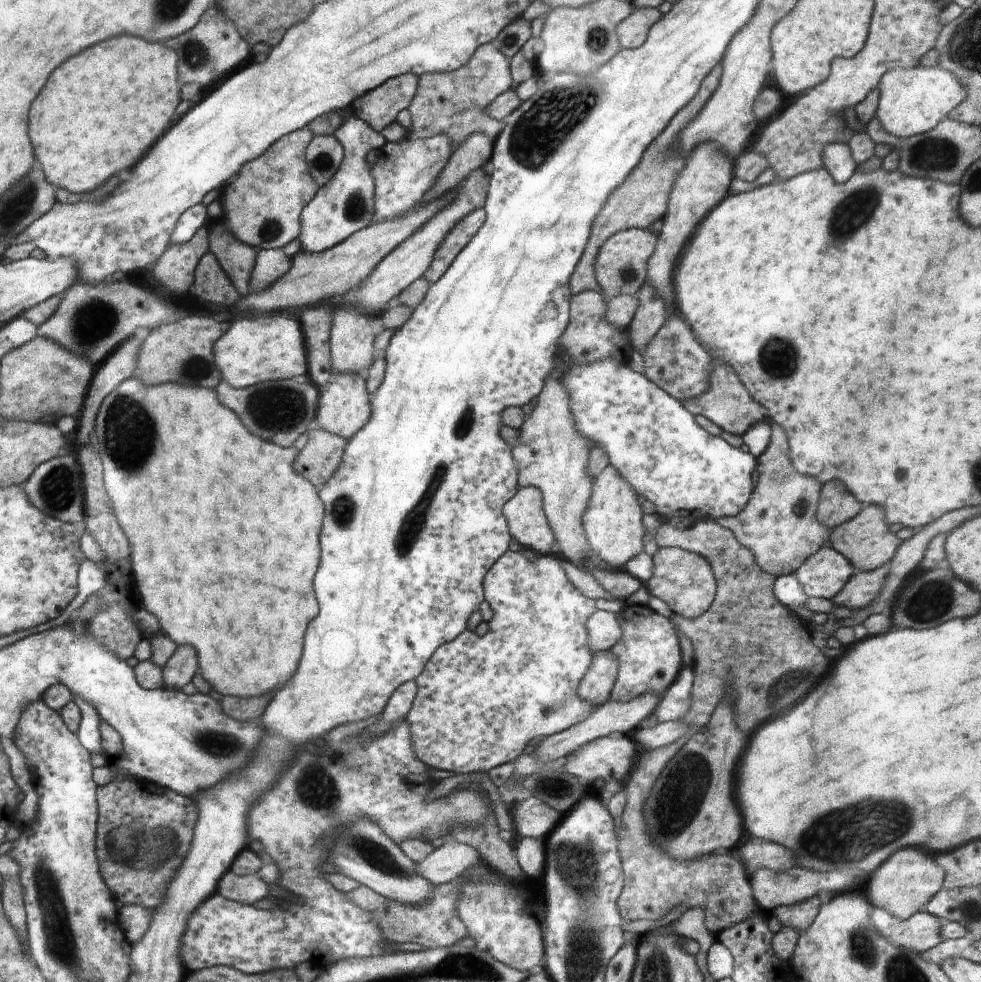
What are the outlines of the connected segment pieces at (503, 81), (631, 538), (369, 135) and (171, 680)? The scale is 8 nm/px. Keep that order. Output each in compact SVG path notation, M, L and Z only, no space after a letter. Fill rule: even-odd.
M484 43L466 66L454 72L420 75L416 94L407 108L412 116L408 138L423 139L445 134L451 137L451 140L456 140L456 143L453 142L454 145L461 145L468 138L462 136L462 126L464 132L470 130L468 124L472 124L474 114L478 110L485 110L498 96L512 88L513 76L510 76L510 69L511 62L508 62L507 55L498 46Z
M611 465L595 476L590 506L583 514L583 528L595 553L595 563L609 570L624 570L623 566L644 548L642 512L631 484Z
M350 110L343 112L343 115L343 123L333 134L343 145L343 164L330 182L319 187L318 194L308 202L300 215L302 230L299 240L302 250L306 252L327 251L375 222L375 177L366 161L366 154L374 148L384 150L386 143L381 133L355 117Z
M179 645L179 650L165 668L167 689L181 690L200 675L198 650L192 646Z

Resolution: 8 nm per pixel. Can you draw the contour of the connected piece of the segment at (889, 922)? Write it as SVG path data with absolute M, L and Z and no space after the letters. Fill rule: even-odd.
M876 907L872 911L871 924L886 940L896 946L922 954L940 944L943 938L944 920L925 910L900 920L889 910Z

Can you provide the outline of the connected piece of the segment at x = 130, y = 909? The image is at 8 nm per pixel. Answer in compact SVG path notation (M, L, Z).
M130 903L121 908L121 924L133 946L137 945L147 935L155 919L155 914L155 909L144 905Z

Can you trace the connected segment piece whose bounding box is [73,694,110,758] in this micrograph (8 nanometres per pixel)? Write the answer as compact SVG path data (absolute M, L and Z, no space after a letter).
M75 694L73 698L83 710L83 723L79 732L79 737L84 743L84 746L92 754L101 754L110 758L103 745L103 732L101 731L101 724L103 718L98 712L98 709L86 699L81 699L81 696Z

